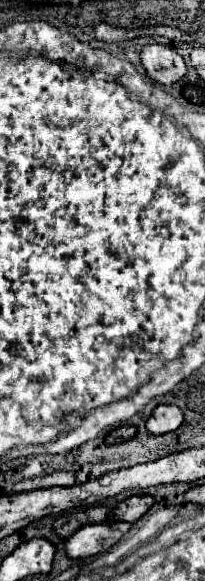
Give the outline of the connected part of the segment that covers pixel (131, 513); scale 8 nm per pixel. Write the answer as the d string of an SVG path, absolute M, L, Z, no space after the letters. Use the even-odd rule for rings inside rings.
M147 495L129 497L127 501L121 501L121 503L113 509L113 519L133 523L133 521L137 521L153 504L153 497L147 497Z

